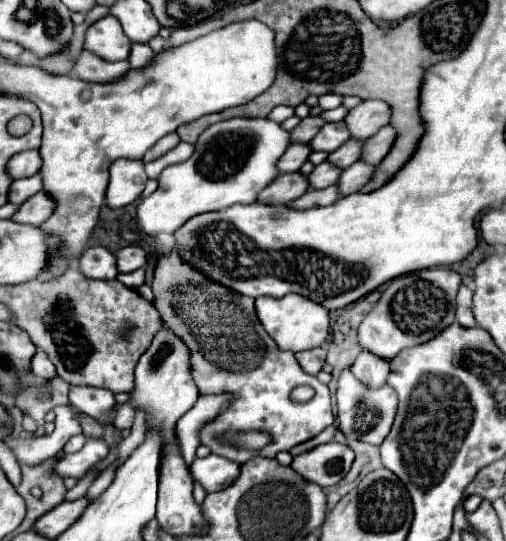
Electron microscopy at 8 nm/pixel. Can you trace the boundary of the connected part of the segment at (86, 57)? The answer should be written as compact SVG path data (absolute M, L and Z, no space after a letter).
M81 50L79 58L73 66L73 76L85 80L85 82L111 82L123 76L129 70L129 60L123 62L107 62L87 50Z

